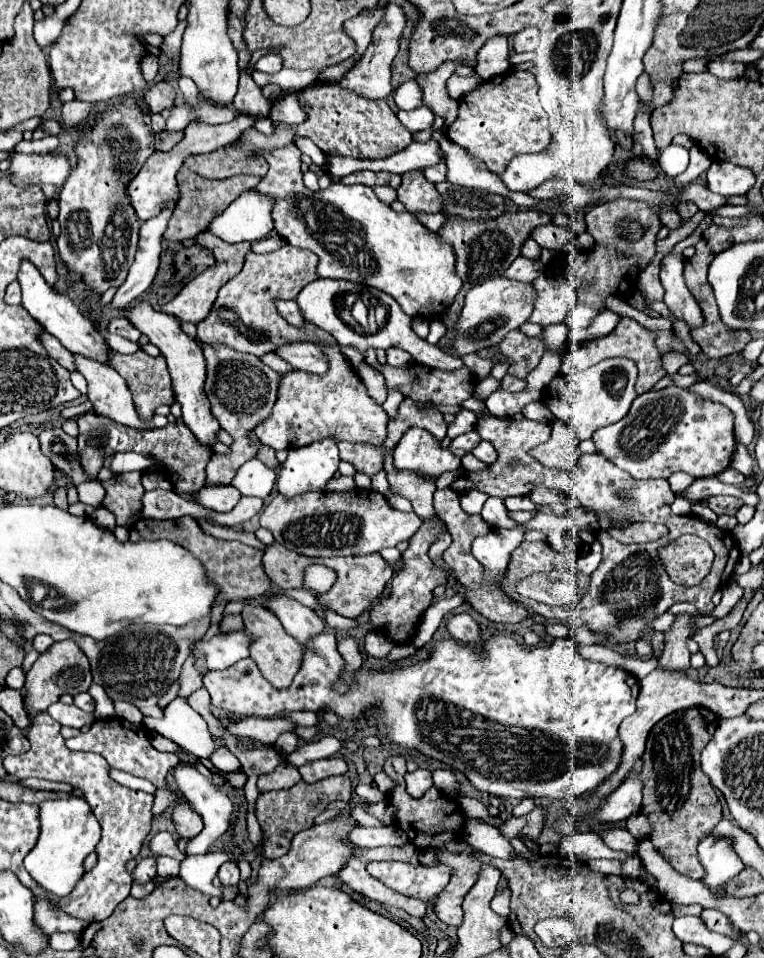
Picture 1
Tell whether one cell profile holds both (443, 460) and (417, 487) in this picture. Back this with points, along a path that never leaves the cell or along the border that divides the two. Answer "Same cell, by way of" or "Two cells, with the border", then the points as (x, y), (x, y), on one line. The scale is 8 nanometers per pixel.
Two cells, with the border (393, 452), (393, 464), (397, 472), (416, 472), (416, 475), (425, 476), (426, 479), (436, 480)

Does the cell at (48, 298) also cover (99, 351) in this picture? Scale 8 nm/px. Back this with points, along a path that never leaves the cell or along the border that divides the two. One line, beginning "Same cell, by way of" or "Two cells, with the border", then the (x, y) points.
Same cell, by way of (58, 319)

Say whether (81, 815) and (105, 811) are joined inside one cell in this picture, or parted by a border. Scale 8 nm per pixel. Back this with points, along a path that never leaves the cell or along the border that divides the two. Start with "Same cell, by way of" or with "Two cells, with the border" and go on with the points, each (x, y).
Two cells, with the border (75, 792), (88, 802), (92, 813), (94, 813), (100, 824), (101, 837), (96, 845), (95, 852)

